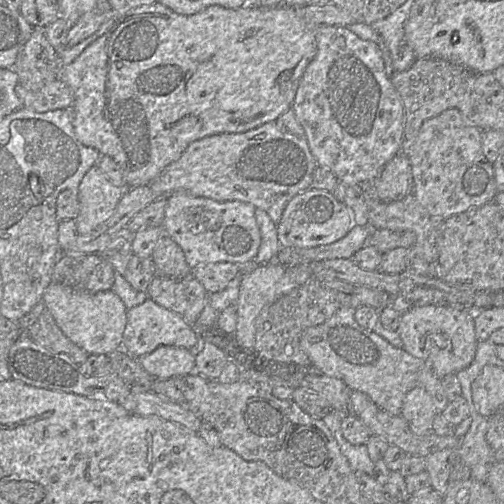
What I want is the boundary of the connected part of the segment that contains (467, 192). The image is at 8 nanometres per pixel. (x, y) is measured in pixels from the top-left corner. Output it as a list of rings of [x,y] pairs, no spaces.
[[[447,109],[439,115],[424,121],[413,141],[405,141],[406,152],[412,167],[414,180],[413,195],[418,203],[436,218],[445,220],[451,215],[465,212],[494,200],[498,193],[493,165],[486,159],[483,149],[483,132],[468,125],[459,110]]]

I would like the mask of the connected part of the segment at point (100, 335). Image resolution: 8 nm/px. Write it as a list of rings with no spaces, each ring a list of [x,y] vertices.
[[[51,282],[42,300],[62,332],[89,355],[112,355],[122,350],[128,310],[112,290],[88,293]]]

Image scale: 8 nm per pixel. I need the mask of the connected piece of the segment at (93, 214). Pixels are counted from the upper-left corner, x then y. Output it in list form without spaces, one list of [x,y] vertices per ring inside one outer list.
[[[98,163],[92,166],[78,187],[79,213],[75,218],[78,234],[90,234],[106,222],[127,189],[114,185]]]

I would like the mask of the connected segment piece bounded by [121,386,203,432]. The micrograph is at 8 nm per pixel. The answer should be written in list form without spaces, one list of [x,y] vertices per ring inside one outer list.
[[[132,386],[132,392],[121,405],[130,413],[141,416],[156,415],[194,432],[199,432],[203,422],[190,410],[154,393],[150,387]]]

